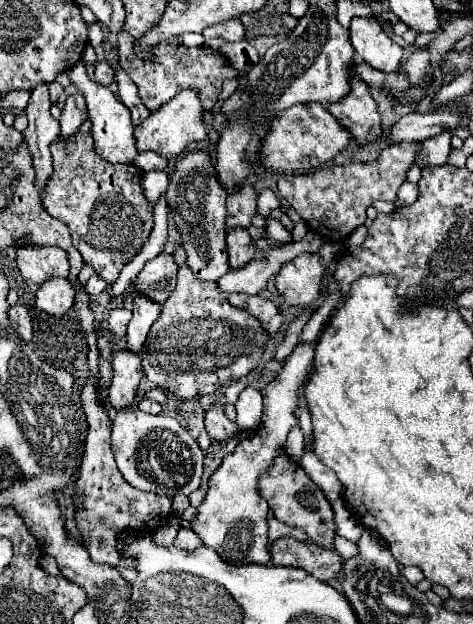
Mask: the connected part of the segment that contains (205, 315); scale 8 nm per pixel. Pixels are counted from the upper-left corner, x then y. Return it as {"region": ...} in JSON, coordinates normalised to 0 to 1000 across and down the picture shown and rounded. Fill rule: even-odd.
{"region":[[[395,425],[378,431],[374,457],[340,492],[340,508],[323,518],[302,553],[298,579],[319,617],[378,639],[446,633],[463,620],[518,604],[552,582],[560,556],[577,546],[543,508],[471,482],[459,457],[421,450]]]}

